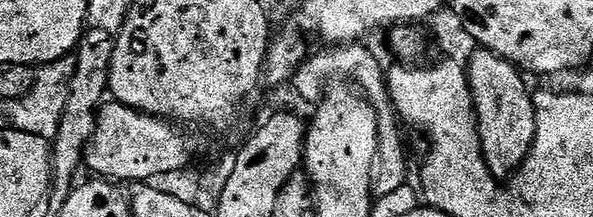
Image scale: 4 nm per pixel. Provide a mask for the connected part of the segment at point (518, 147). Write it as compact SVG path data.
M477 49L466 70L484 160L495 179L507 180L516 174L534 145L536 110L532 104L533 92L524 84L521 68L493 51Z

